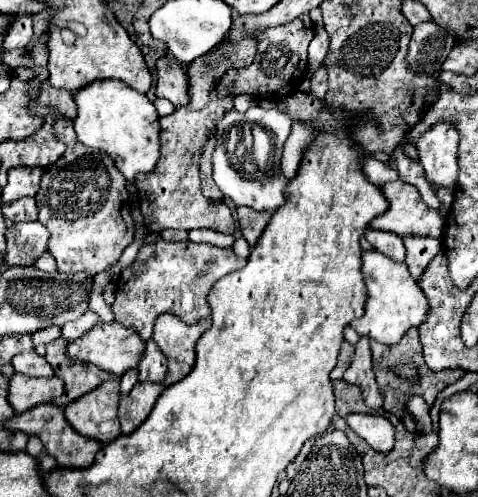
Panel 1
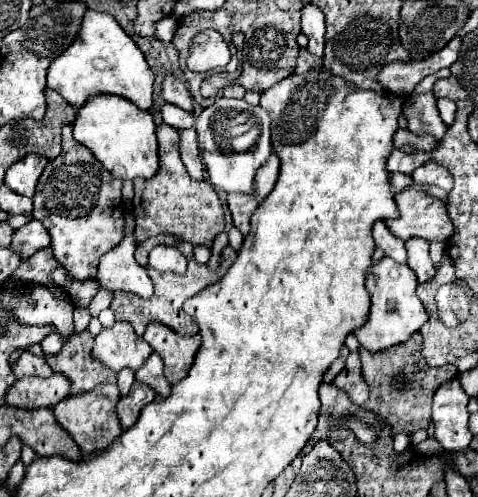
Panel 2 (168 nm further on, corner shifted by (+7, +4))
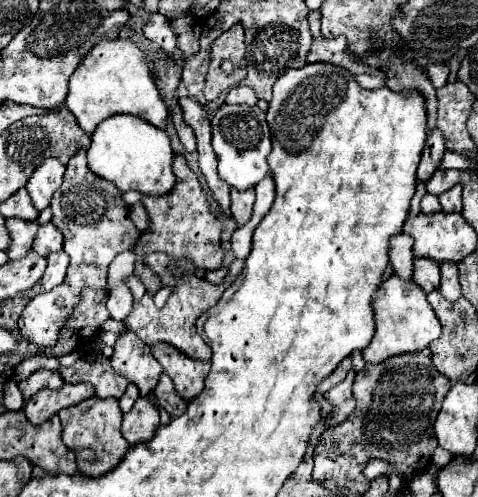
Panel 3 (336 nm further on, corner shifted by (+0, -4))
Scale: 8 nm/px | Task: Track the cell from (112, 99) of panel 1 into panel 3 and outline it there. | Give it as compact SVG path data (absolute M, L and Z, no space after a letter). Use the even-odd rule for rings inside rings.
M124 114L104 120L96 128L92 144L88 148L88 168L96 176L112 182L120 192L136 190L146 196L164 196L172 192L176 184L172 160L174 150L164 130L158 130L156 126L148 124L146 120L140 120L138 116Z

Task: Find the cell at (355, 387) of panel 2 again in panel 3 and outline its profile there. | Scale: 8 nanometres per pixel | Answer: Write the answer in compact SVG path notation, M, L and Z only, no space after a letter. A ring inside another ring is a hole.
M350 370L348 376L340 384L336 384L336 388L330 388L324 394L324 398L332 404L332 416L328 418L328 428L338 426L340 422L344 422L352 414L352 410L356 406L356 402L352 398L352 382L354 382L354 376L356 376L356 372Z

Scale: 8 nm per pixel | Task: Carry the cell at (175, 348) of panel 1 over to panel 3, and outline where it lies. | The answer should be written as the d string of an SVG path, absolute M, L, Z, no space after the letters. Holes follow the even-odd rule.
M166 342L154 344L152 356L162 364L164 374L168 374L172 378L176 392L186 402L194 400L202 392L204 378L208 376L208 370L210 370L210 362L192 360Z

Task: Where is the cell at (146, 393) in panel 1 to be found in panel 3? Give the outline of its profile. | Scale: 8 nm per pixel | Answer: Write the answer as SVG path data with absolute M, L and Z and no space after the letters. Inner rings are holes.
M138 398L136 404L128 414L124 414L122 422L122 436L132 444L146 442L154 436L156 428L160 424L158 408L148 398Z

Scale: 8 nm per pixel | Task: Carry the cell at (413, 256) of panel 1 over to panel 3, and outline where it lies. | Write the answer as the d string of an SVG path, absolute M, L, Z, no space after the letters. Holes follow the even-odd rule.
M416 258L414 260L414 274L412 280L424 290L432 292L440 286L440 266L428 258Z

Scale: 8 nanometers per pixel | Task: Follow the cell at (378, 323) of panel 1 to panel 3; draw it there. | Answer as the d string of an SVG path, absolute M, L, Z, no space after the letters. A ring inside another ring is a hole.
M390 276L384 280L372 298L372 308L376 334L372 342L362 350L364 360L370 364L378 364L396 354L418 352L440 336L440 322L428 304L424 290L418 288L412 280L402 280L400 276Z

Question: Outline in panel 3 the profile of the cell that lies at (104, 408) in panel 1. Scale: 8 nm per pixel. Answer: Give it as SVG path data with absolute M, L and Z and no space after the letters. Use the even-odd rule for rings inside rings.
M88 398L76 406L64 408L58 412L62 420L62 438L68 448L76 452L76 464L78 472L88 478L104 476L108 474L130 450L130 444L122 438L120 434L120 422L122 422L122 412L118 408L116 398Z

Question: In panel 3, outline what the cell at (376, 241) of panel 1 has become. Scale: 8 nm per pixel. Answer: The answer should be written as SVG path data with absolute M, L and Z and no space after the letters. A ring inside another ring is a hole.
M396 234L390 238L390 264L396 276L408 280L412 276L412 238L408 234Z

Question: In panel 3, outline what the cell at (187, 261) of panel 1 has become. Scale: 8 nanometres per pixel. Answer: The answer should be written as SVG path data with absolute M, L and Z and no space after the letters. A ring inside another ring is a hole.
M156 252L156 254L148 254L144 256L144 264L156 274L162 278L162 284L164 286L174 286L174 292L172 296L168 298L166 306L164 308L156 308L154 306L154 300L150 294L146 294L140 302L134 302L134 310L132 314L124 320L124 324L128 326L128 330L136 332L136 336L140 340L144 340L148 346L156 344L156 342L168 342L172 344L174 348L178 348L180 352L184 352L186 356L194 358L194 360L210 360L210 348L208 344L204 344L204 340L198 336L196 332L196 320L200 318L200 314L204 314L206 310L214 308L216 302L220 300L220 296L224 294L224 290L238 278L238 274L242 272L244 268L244 260L234 260L232 266L230 266L230 272L226 276L226 286L212 286L210 282L202 280L202 278L196 278L194 276L194 268L184 262L184 258L180 258L178 262L182 264L174 264L172 266L172 260L170 256L162 254L162 252Z

